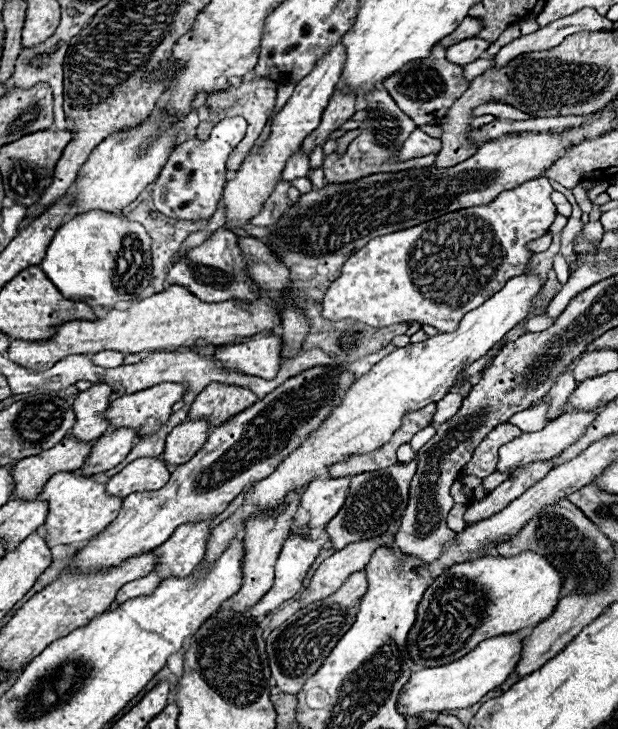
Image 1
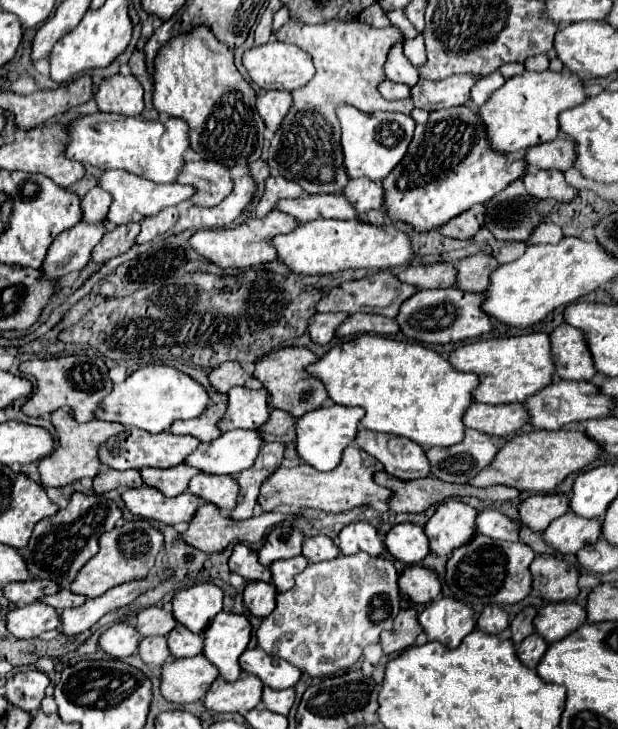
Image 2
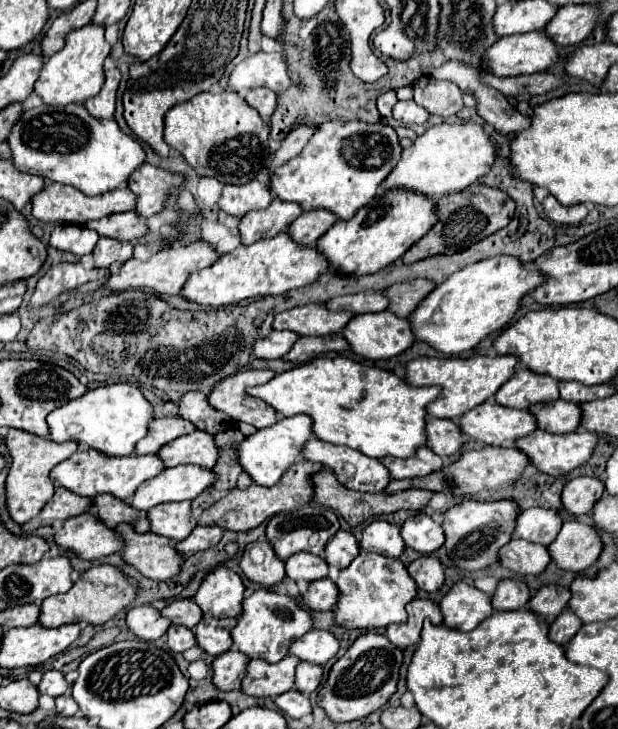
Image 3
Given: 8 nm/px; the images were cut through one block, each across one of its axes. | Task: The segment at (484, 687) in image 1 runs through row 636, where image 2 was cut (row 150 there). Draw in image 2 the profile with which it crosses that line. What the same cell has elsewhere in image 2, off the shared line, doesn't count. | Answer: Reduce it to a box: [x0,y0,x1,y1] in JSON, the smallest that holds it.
[478,70,584,163]

